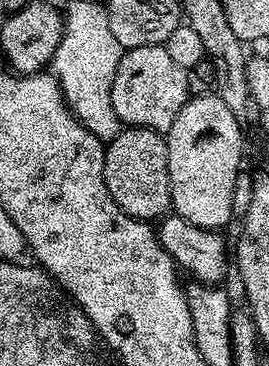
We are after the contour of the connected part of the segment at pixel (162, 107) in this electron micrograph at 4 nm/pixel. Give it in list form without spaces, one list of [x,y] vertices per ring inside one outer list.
[[[162,45],[139,46],[122,51],[121,61],[115,70],[115,82],[111,82],[111,106],[115,106],[115,114],[121,119],[122,125],[135,128],[154,128],[156,132],[168,133],[171,122],[175,122],[179,110],[183,110],[185,101],[191,95],[189,76],[190,73],[186,69],[180,68]]]

